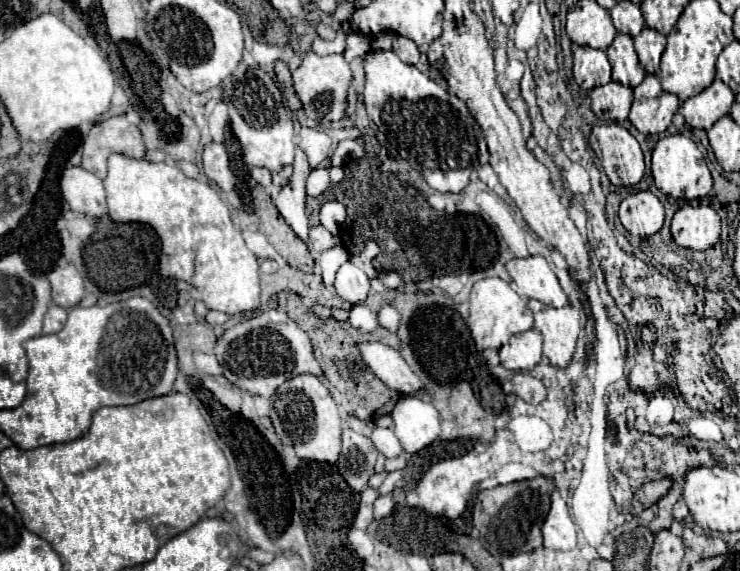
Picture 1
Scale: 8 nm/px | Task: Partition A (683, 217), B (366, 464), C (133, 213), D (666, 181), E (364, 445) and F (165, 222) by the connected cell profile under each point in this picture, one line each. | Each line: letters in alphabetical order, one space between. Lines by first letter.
A
B E
C F
D

